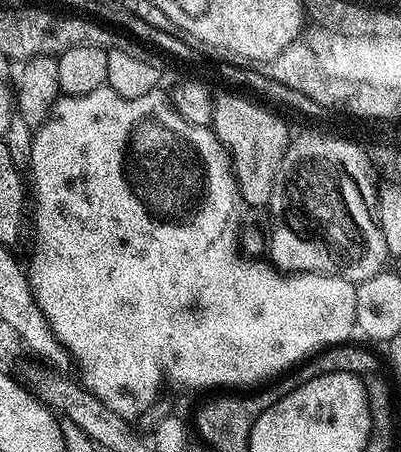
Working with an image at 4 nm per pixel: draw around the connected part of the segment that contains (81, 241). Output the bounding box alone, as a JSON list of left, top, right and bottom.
[28,86,356,421]

